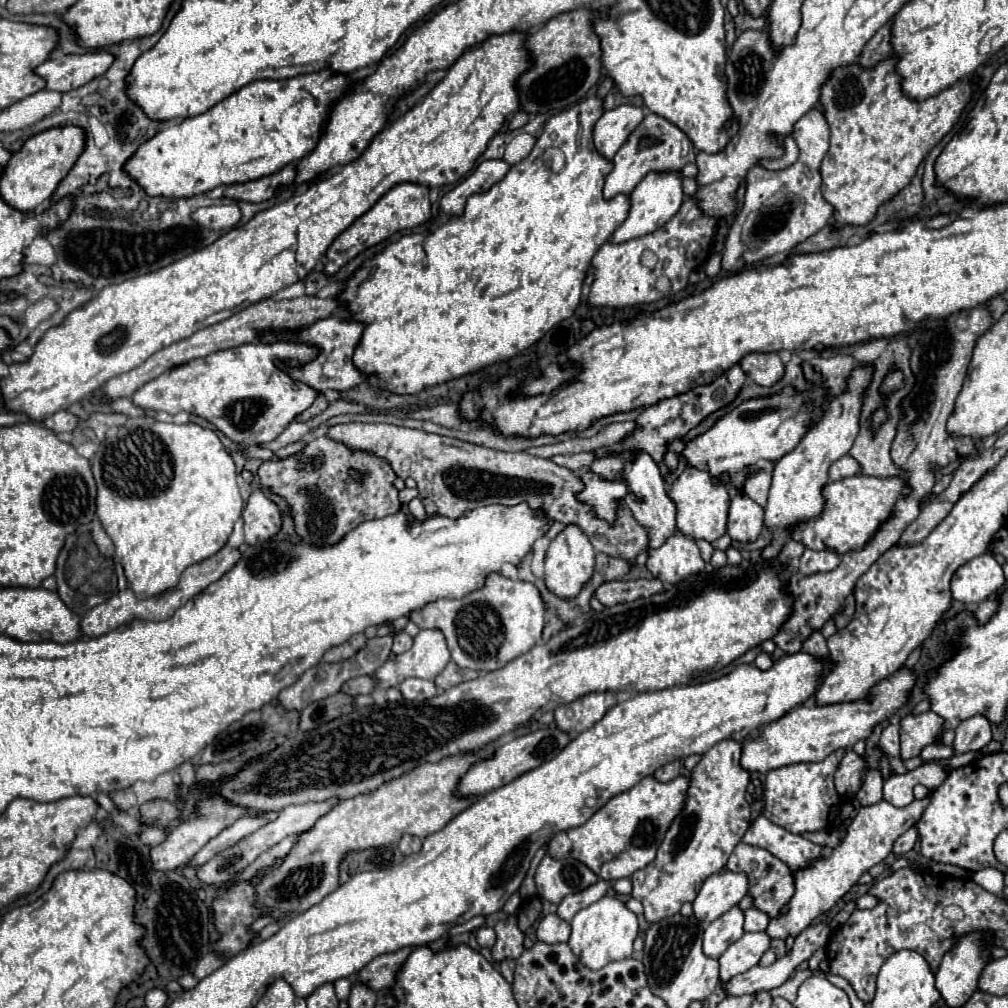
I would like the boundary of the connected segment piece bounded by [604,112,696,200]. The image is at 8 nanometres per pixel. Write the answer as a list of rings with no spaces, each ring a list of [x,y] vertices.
[[[648,112],[646,118],[642,120],[642,124],[628,136],[628,140],[624,142],[624,146],[616,152],[616,156],[612,158],[614,168],[612,172],[606,176],[606,184],[604,184],[604,198],[610,200],[616,194],[630,194],[636,184],[648,174],[648,172],[678,172],[682,170],[686,164],[696,160],[696,148],[690,142],[690,138],[672,122],[668,122],[666,118]]]

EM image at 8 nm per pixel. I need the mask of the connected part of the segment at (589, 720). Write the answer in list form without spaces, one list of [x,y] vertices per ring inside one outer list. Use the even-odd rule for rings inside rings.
[[[590,692],[570,704],[558,706],[554,710],[556,716],[556,724],[560,730],[576,736],[588,728],[592,728],[592,724],[596,724],[596,720],[602,720],[602,716],[608,712],[608,708],[616,706],[616,694],[614,692]]]

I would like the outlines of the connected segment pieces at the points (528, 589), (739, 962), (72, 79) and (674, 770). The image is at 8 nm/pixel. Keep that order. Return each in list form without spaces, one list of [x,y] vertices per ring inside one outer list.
[[[488,574],[484,588],[470,592],[460,600],[436,600],[410,614],[418,628],[438,628],[444,632],[452,660],[460,668],[498,670],[516,656],[528,652],[540,642],[546,606],[538,588],[530,582],[510,580],[502,574]]]
[[[746,932],[734,942],[720,958],[720,980],[728,982],[732,976],[742,974],[756,966],[766,950],[770,950],[772,938],[766,932]]]
[[[55,50],[50,60],[46,60],[36,68],[36,74],[46,78],[48,90],[68,92],[72,88],[84,86],[96,76],[102,76],[110,68],[112,60],[114,56],[104,50],[74,55]]]
[[[674,760],[674,762],[658,768],[654,772],[654,778],[658,778],[660,782],[668,782],[668,780],[672,780],[672,778],[676,778],[680,774],[680,768],[682,768],[682,760]]]

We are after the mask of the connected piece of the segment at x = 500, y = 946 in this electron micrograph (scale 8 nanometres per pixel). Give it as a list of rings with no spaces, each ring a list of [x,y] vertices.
[[[508,916],[506,920],[500,920],[496,926],[496,944],[492,948],[492,956],[496,962],[504,958],[518,958],[524,952],[524,932],[518,928],[518,918]]]

